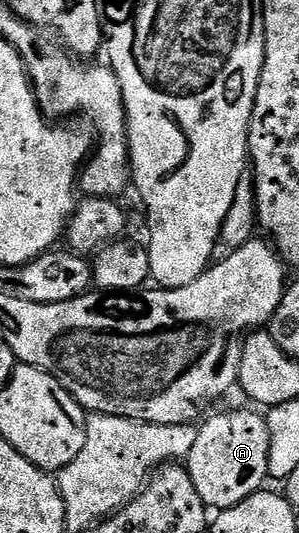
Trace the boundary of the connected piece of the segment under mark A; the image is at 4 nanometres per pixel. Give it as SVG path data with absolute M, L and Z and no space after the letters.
M221 412L212 416L198 427L195 446L191 446L191 454L187 457L189 477L195 482L195 490L199 490L199 498L203 498L206 509L234 508L247 497L262 491L264 484L261 483L269 480L269 428L262 413Z

